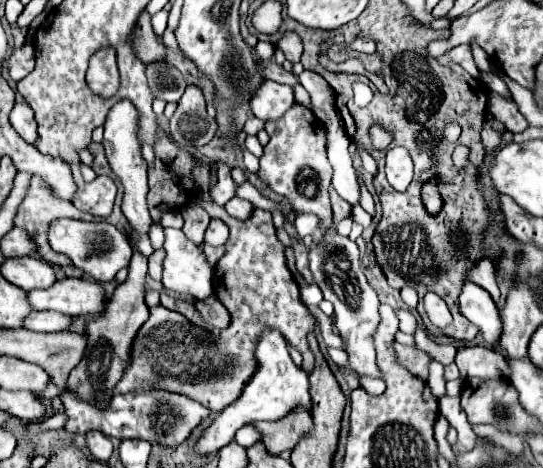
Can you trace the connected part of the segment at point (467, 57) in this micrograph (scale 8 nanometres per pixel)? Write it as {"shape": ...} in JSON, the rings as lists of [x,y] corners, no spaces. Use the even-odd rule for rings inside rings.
{"shape":[[[466,44],[459,45],[444,55],[438,58],[438,62],[441,65],[447,65],[449,63],[457,63],[464,67],[474,79],[480,79],[480,71],[472,59],[472,53],[470,53],[470,47]]]}

